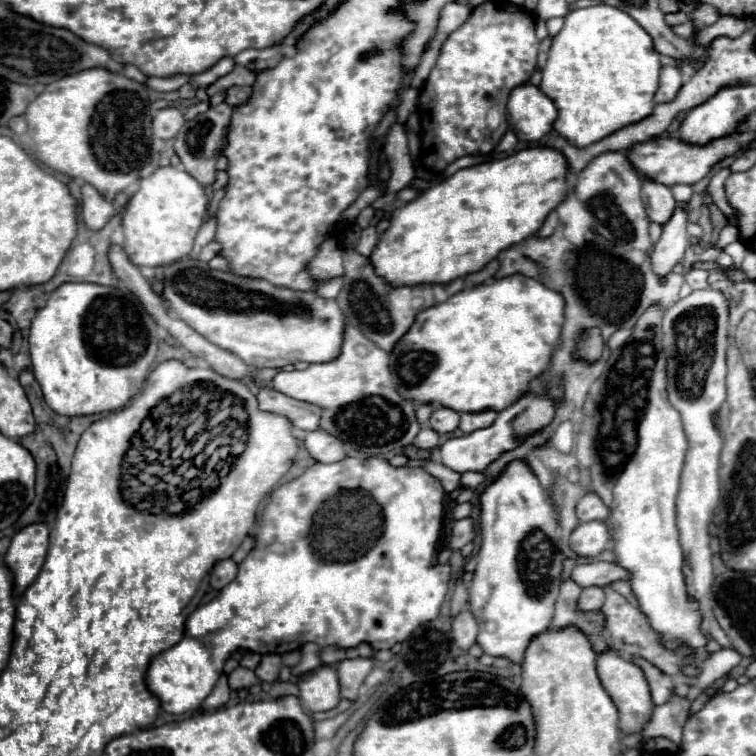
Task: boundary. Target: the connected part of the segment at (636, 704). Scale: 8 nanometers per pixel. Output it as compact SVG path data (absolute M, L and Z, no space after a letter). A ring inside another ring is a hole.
M602 651L596 659L596 671L598 671L598 679L602 683L602 687L606 689L606 693L612 697L616 709L618 709L618 715L620 715L620 729L624 733L636 733L642 729L642 725L648 721L654 705L650 701L650 689L644 681L644 673L642 669L634 663L634 661L628 661L620 655L616 655L614 651Z

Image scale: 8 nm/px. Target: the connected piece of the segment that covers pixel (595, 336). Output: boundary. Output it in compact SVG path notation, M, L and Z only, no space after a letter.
M592 329L592 331L588 331L586 339L578 341L576 355L582 357L582 359L588 359L588 361L596 361L596 359L600 359L602 349L604 349L604 341L600 337L600 331Z

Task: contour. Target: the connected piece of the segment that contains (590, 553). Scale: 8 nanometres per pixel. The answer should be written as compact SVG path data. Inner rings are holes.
M602 521L580 523L570 535L570 549L580 557L598 557L612 541L610 529Z

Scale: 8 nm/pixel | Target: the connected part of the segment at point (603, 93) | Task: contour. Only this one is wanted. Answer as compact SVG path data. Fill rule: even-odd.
M592 5L568 13L562 31L552 39L540 83L540 89L554 101L558 109L554 131L582 147L600 141L602 137L608 137L610 133L634 121L642 121L650 115L650 109L654 109L654 93L658 89L660 67L660 53L656 53L652 47L650 35L618 7Z

